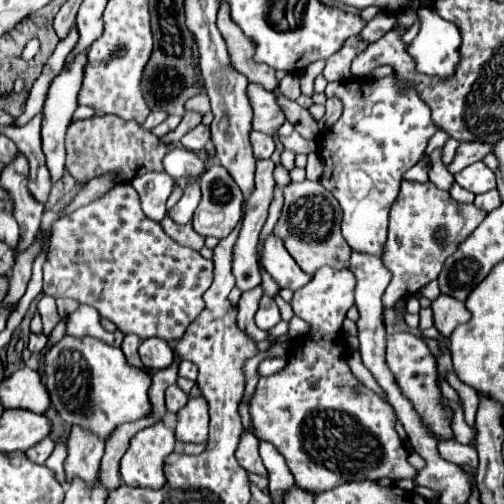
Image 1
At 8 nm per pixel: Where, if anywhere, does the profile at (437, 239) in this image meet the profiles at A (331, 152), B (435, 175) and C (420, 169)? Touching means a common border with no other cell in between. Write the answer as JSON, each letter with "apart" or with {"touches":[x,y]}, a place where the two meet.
{"A":{"touches":[388,219]},"B":{"touches":[438,187]},"C":{"touches":[416,181]}}

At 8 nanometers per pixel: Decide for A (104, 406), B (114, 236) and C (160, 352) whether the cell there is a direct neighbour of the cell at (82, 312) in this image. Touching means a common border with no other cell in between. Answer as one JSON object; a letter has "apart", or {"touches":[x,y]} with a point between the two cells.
{"A":{"touches":[93,337]},"B":{"touches":[93,307]},"C":"apart"}

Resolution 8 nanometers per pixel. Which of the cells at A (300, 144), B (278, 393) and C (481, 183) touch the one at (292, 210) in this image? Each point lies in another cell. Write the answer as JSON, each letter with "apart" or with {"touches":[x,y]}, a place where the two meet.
{"A":"apart","B":{"touches":[329,267]},"C":"apart"}

